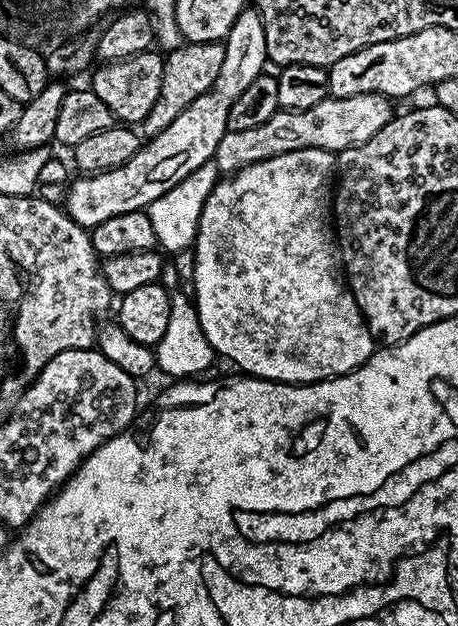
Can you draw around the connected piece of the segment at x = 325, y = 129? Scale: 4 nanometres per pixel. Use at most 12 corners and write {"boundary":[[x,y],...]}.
{"boundary":[[387,95],[276,111],[218,141],[220,173],[294,149],[333,153],[394,117]]}

